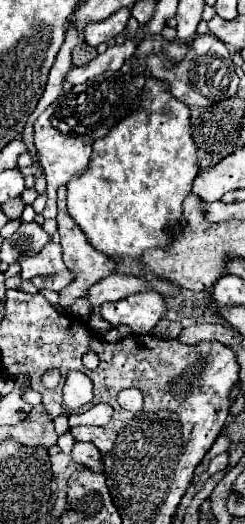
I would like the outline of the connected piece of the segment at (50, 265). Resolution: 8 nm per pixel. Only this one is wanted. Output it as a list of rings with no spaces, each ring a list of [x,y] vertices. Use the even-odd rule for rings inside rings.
[[[56,242],[46,244],[36,256],[22,256],[18,260],[22,272],[20,276],[26,280],[32,280],[34,276],[50,276],[58,270],[64,270],[64,260],[62,260],[62,246]]]

